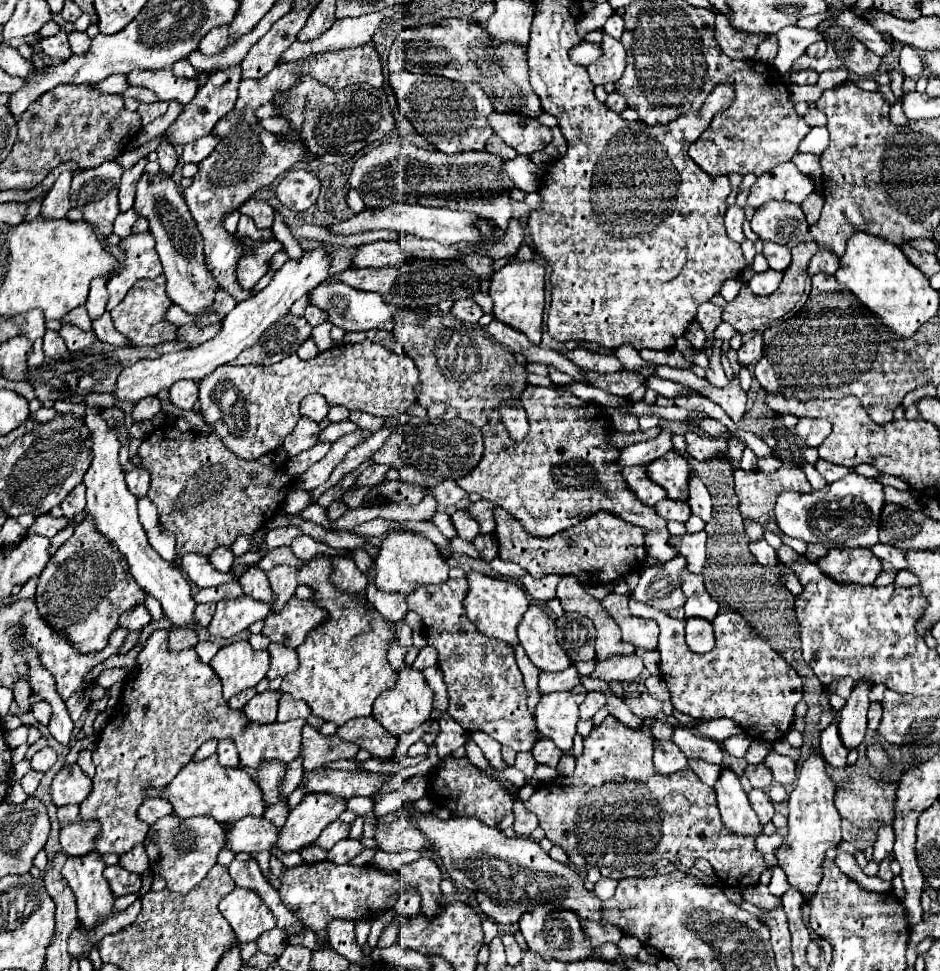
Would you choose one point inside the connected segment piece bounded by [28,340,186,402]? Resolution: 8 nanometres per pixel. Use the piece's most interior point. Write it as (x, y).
(71, 377)

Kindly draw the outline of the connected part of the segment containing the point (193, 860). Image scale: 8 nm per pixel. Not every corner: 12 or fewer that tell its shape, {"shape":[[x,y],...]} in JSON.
{"shape":[[162,816],[144,848],[150,872],[186,896],[222,850],[210,816]]}

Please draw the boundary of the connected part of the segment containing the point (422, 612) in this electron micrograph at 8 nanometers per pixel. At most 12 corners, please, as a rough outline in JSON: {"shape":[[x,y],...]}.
{"shape":[[466,572],[406,596],[448,714],[516,752],[538,730],[506,642],[474,630]]}

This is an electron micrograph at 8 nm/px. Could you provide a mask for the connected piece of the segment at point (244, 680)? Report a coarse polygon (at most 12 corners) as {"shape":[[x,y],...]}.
{"shape":[[248,640],[222,646],[210,662],[224,700],[268,672],[266,650]]}

